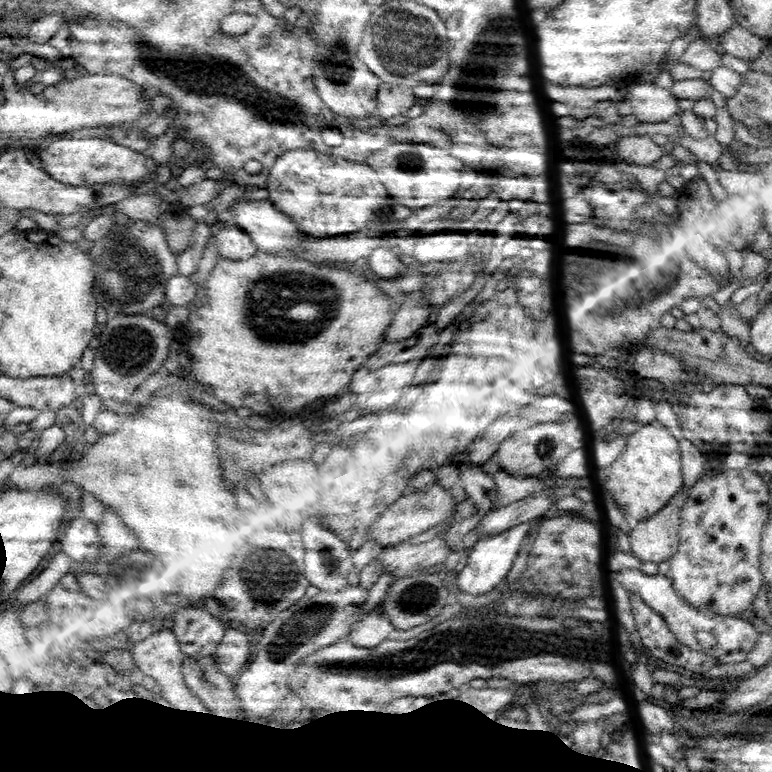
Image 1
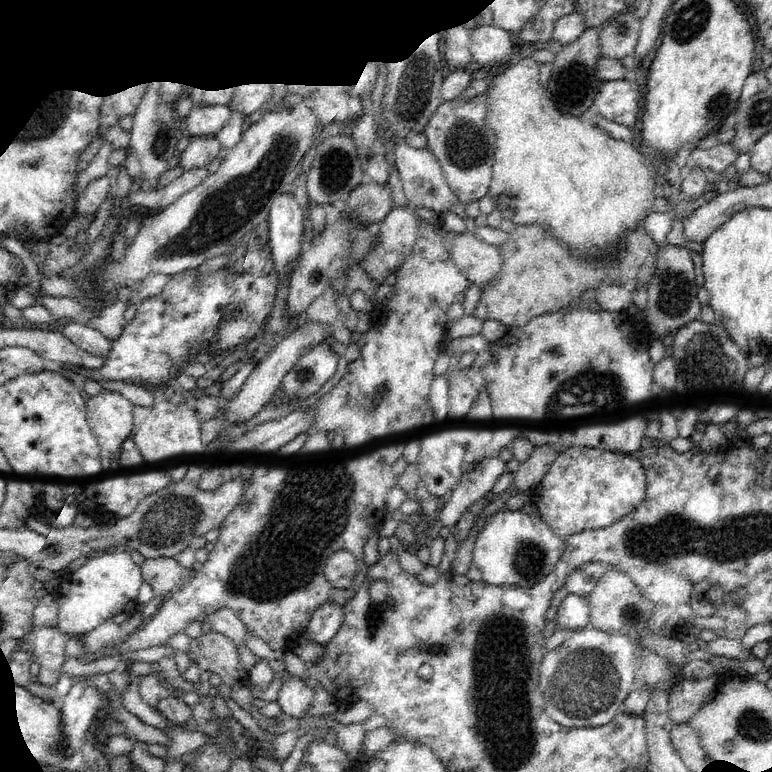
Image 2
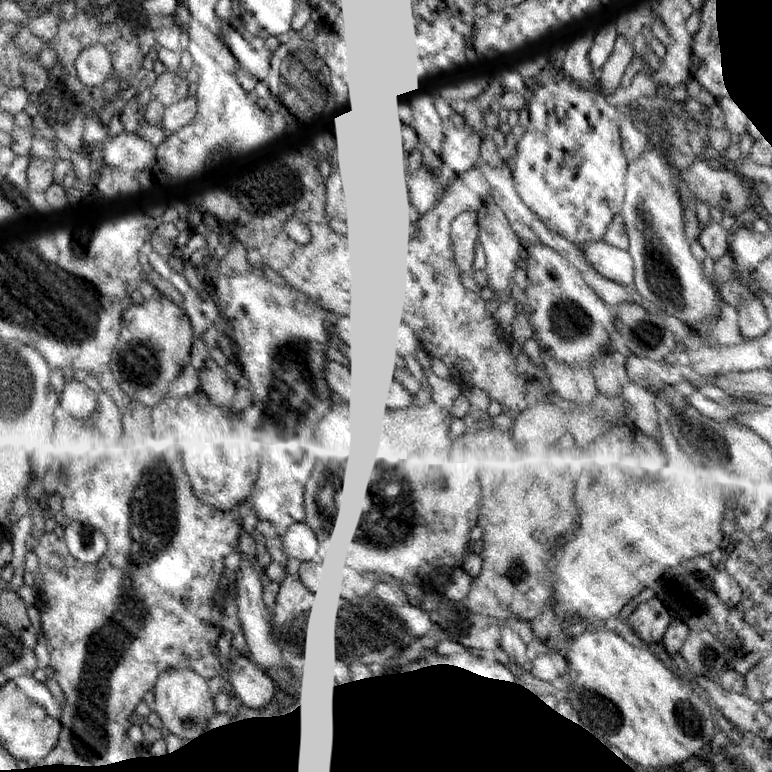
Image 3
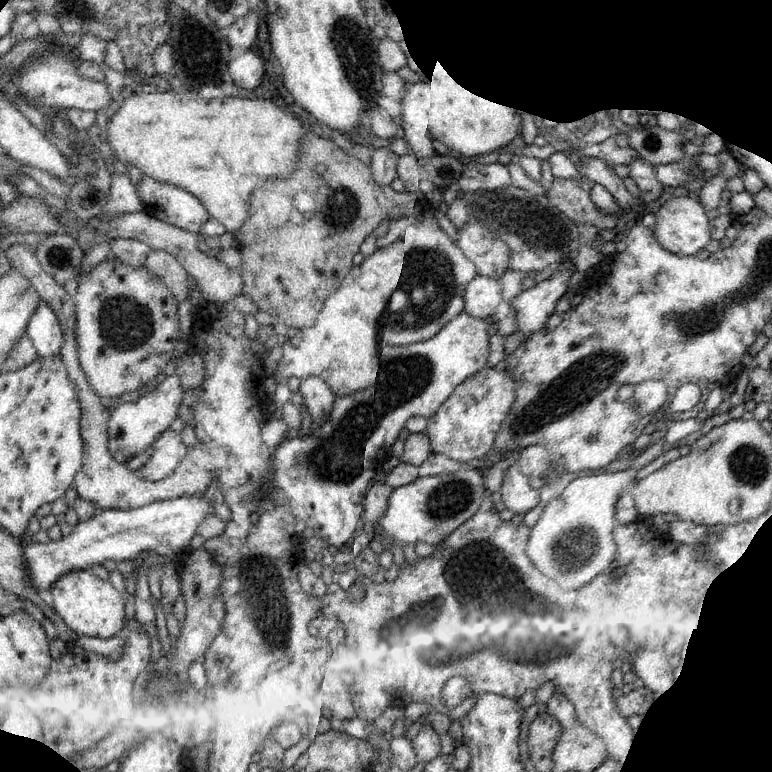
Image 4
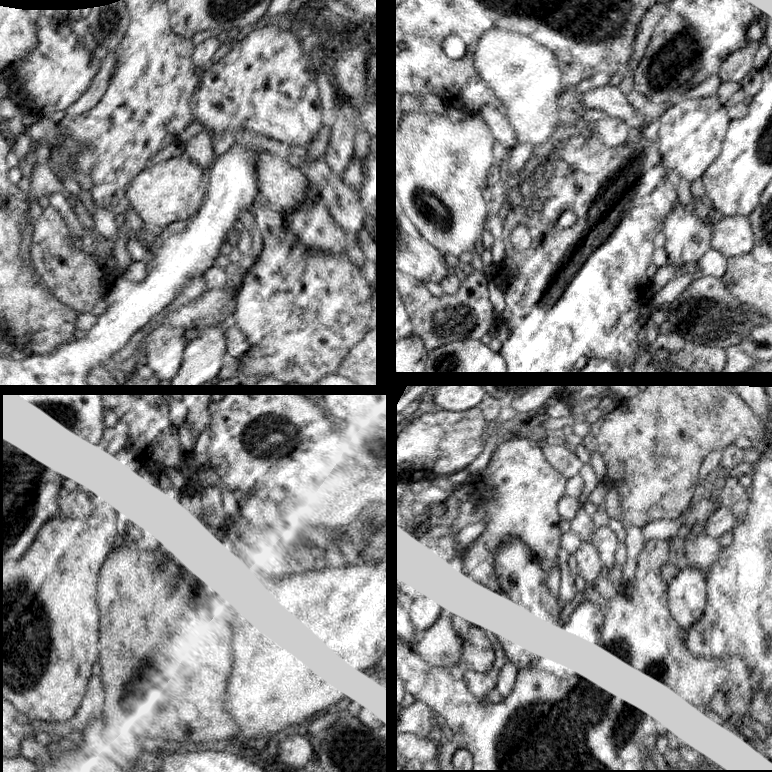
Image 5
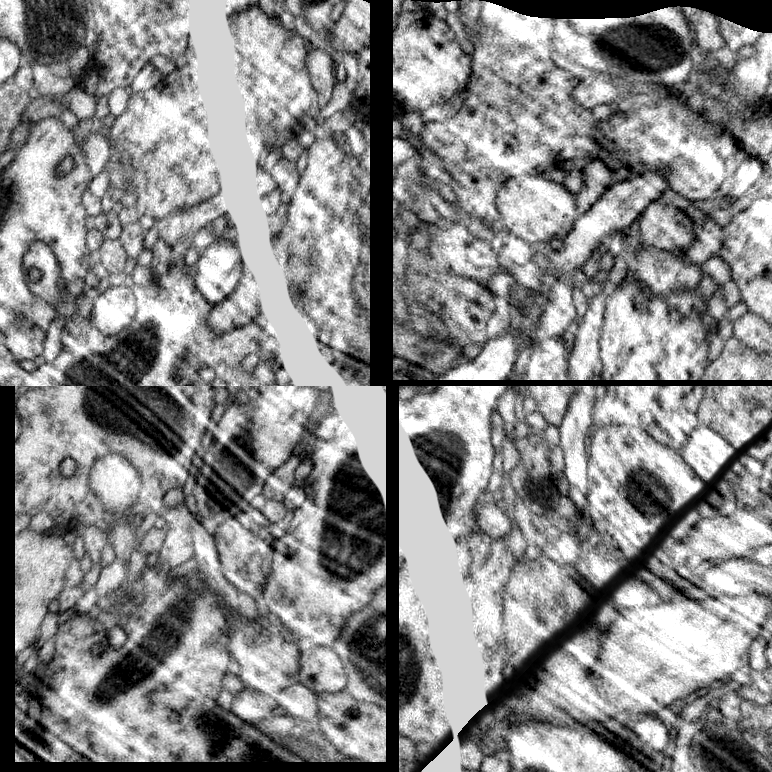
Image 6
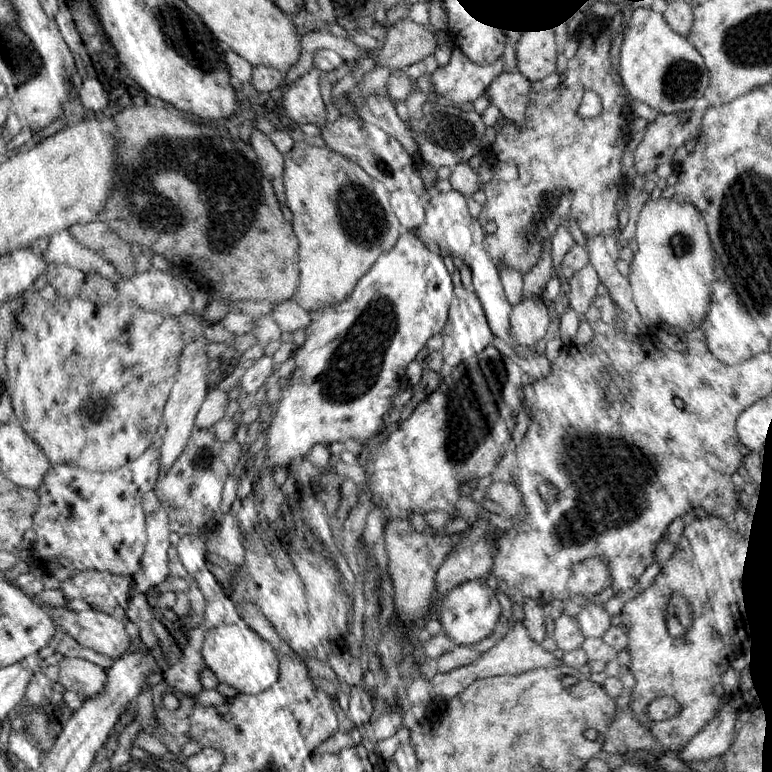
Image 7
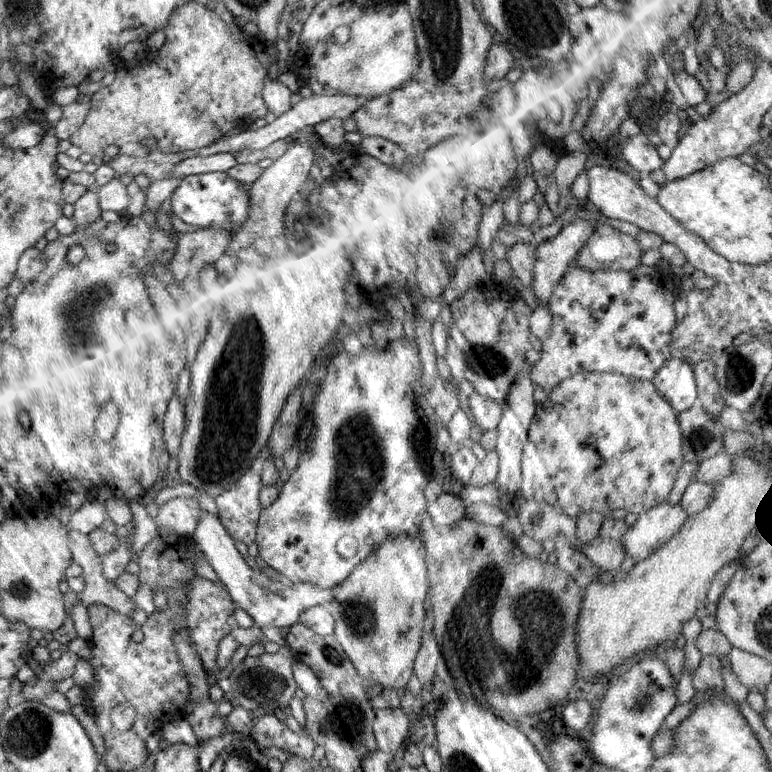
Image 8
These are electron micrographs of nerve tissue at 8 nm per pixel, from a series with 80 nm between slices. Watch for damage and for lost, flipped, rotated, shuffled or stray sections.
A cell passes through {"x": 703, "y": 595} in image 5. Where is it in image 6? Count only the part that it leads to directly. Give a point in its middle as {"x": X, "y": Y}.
{"x": 219, "y": 272}

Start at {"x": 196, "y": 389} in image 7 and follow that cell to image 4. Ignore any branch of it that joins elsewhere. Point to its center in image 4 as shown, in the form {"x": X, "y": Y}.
{"x": 134, "y": 425}

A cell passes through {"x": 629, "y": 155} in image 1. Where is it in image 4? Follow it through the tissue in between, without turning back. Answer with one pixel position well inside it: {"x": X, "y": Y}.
{"x": 330, "y": 692}

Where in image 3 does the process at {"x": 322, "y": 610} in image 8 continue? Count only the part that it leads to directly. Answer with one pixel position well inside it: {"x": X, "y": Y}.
{"x": 299, "y": 542}

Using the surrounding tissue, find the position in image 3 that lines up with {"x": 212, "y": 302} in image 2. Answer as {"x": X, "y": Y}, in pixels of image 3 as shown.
{"x": 584, "y": 194}

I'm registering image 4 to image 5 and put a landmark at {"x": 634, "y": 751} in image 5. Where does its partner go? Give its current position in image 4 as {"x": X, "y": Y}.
{"x": 417, "y": 590}

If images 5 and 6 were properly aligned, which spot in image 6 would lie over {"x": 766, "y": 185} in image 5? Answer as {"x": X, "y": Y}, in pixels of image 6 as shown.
{"x": 339, "y": 610}

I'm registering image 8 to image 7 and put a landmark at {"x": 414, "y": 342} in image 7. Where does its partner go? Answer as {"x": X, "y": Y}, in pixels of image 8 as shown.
{"x": 294, "y": 493}

